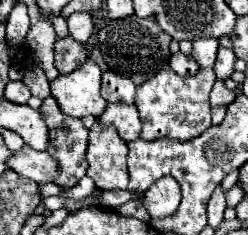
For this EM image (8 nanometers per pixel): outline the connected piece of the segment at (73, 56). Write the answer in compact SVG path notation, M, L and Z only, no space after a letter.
M70 34L58 38L54 44L54 66L60 74L70 74L74 68L80 68L88 60L88 50L82 42L76 42Z

